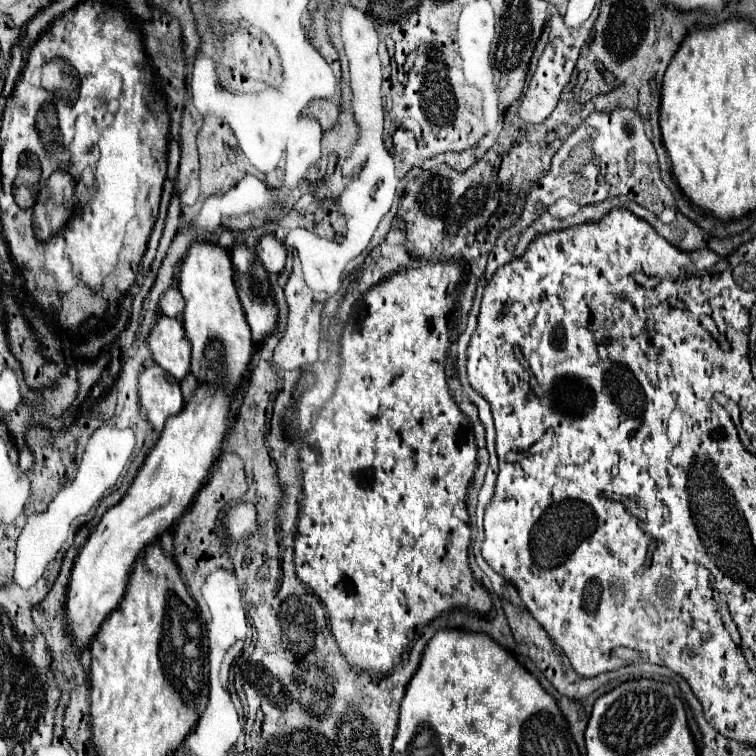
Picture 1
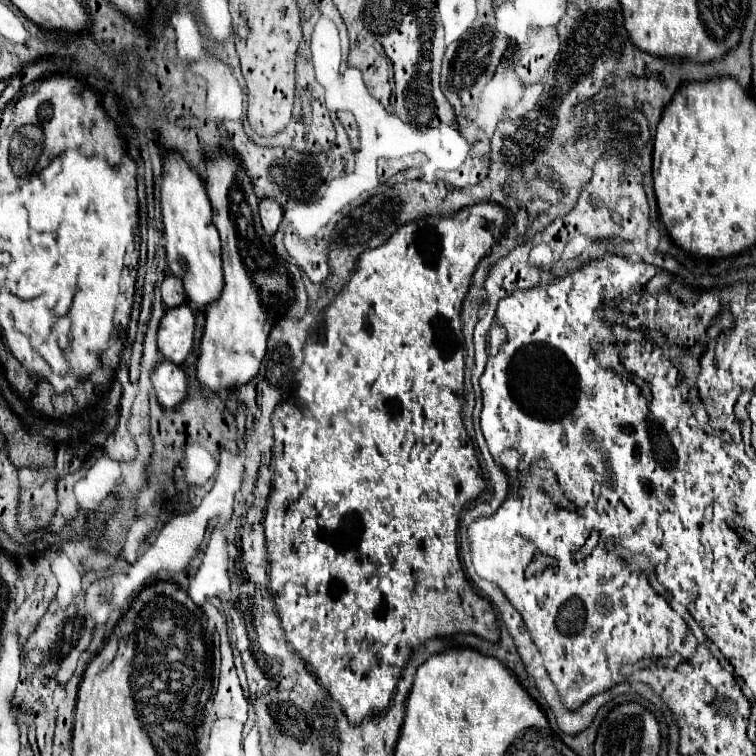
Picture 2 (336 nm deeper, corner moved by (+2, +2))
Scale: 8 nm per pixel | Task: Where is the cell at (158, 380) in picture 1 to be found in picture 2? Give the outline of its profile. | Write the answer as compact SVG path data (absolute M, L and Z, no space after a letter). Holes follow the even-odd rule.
M160 362L152 374L152 384L158 400L164 408L176 408L188 392L188 378L184 370L174 362Z

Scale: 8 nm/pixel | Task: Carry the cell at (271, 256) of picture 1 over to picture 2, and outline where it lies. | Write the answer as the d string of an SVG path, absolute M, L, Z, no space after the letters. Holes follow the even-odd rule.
M262 198L260 200L260 218L266 234L274 234L282 222L282 206L274 198Z

